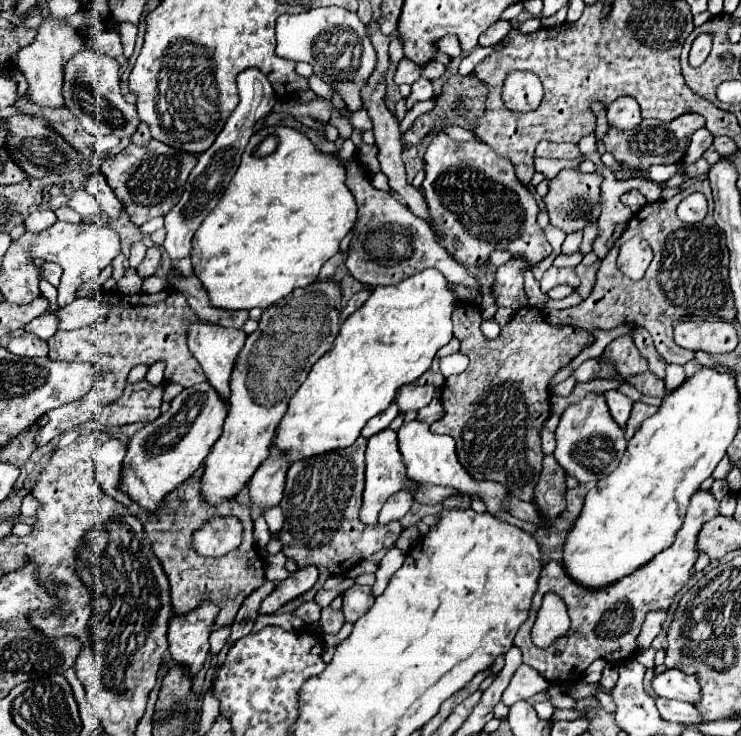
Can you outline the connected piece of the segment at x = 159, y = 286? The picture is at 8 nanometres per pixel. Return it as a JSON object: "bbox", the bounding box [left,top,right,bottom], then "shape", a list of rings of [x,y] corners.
{"bbox":[141,275,168,294],"shape":[[[153,275],[143,280],[141,292],[154,294],[165,290],[167,287],[168,281],[166,278]]]}

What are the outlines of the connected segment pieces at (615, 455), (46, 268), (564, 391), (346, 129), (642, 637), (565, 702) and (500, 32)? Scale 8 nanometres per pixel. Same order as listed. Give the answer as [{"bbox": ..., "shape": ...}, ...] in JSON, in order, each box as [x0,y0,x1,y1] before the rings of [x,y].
[{"bbox":[555,395,627,483],"shape":[[[603,395],[583,397],[579,403],[571,403],[561,415],[555,437],[555,459],[565,469],[565,473],[577,477],[579,483],[597,483],[599,479],[607,477],[619,465],[627,447],[623,429],[613,421]]]},{"bbox":[41,263,61,287],"shape":[[[43,263],[41,269],[41,279],[49,281],[53,287],[59,287],[59,277],[61,277],[61,267],[55,263]]]},{"bbox":[553,377,575,397],"shape":[[[569,377],[569,379],[565,379],[565,381],[561,381],[561,383],[557,383],[557,385],[553,387],[553,395],[569,397],[569,395],[571,395],[571,391],[573,391],[573,387],[575,387],[575,379],[573,379],[573,377]]]},{"bbox":[329,106,353,141],"shape":[[[334,106],[332,109],[329,123],[337,128],[339,137],[341,137],[343,141],[351,137],[353,133],[353,127],[345,117],[340,115],[340,109],[337,106]]]},{"bbox":[639,611,667,649],"shape":[[[651,611],[651,613],[647,613],[645,623],[641,627],[641,633],[639,633],[639,647],[641,649],[649,647],[651,641],[659,635],[665,617],[667,617],[667,611]]]},{"bbox":[547,685,576,709],"shape":[[[557,685],[549,686],[547,693],[550,696],[550,702],[552,705],[559,709],[571,709],[575,707],[576,700],[569,695],[559,692]]]},{"bbox":[479,19,511,47],"shape":[[[499,19],[497,23],[493,23],[481,37],[479,37],[479,45],[481,47],[489,47],[489,45],[497,45],[511,29],[511,23],[509,21],[503,21]]]}]

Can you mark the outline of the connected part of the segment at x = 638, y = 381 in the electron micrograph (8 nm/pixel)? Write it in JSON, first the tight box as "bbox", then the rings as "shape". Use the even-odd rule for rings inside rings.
{"bbox":[623,371,665,397],"shape":[[[651,371],[639,373],[639,375],[631,375],[623,379],[625,383],[633,385],[637,391],[641,391],[643,395],[653,395],[653,397],[665,397],[665,385],[663,379],[659,379],[657,375],[653,375]]]}

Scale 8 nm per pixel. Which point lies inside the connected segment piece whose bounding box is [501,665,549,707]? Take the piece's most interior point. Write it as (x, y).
(526, 682)

